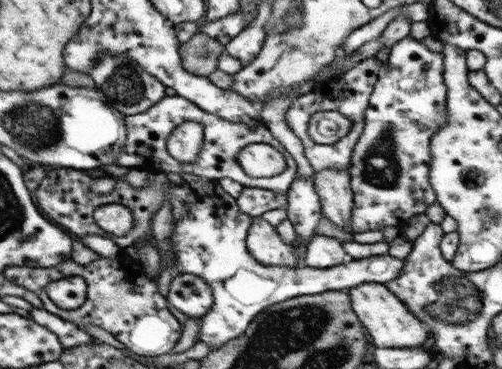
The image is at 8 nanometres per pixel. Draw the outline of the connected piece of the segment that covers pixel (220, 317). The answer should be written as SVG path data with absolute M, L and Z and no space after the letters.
M218 180L174 183L168 198L176 220L176 227L170 237L177 248L175 266L180 273L202 278L212 289L213 306L201 319L198 338L211 347L211 352L238 339L251 326L256 316L263 314L272 304L296 299L298 296L350 290L354 286L368 283L386 285L386 282L398 279L403 271L405 260L389 254L360 260L348 259L344 264L332 268L265 265L248 252L247 234L252 217L238 209L236 198L230 196Z

